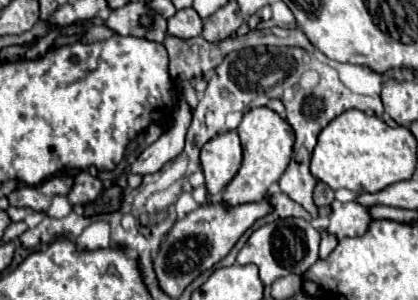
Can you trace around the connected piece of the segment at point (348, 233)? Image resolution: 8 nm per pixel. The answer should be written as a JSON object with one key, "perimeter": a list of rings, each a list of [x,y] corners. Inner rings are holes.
{"perimeter":[[[332,201],[332,211],[328,215],[330,225],[328,225],[328,233],[336,235],[338,239],[344,237],[360,237],[366,233],[368,225],[370,225],[370,215],[368,215],[368,207],[362,207],[358,203],[340,203],[340,201]]]}

